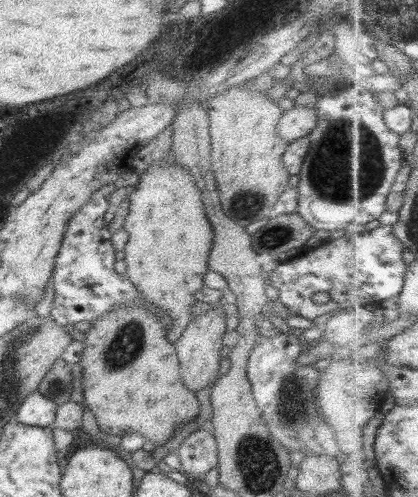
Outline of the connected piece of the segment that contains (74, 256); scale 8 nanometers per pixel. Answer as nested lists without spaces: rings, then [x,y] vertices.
[[[118,183],[105,185],[93,193],[91,199],[69,219],[51,275],[54,299],[50,316],[57,326],[69,327],[81,321],[93,324],[99,317],[108,315],[110,310],[118,306],[142,306],[157,317],[157,321],[167,332],[171,318],[167,318],[153,303],[146,301],[125,274],[118,275],[113,271],[116,251],[110,242],[111,232],[103,224],[103,215],[109,208],[107,197],[118,187]]]

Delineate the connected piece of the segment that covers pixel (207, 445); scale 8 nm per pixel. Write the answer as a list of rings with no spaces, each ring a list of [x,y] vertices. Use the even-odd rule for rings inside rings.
[[[210,425],[199,427],[182,440],[176,450],[181,461],[180,472],[189,481],[203,478],[203,475],[218,465],[216,442]]]

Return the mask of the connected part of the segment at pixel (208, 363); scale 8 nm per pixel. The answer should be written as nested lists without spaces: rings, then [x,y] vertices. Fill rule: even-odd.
[[[217,302],[211,304],[211,308],[208,311],[203,316],[193,317],[179,338],[172,343],[178,358],[182,383],[194,393],[207,386],[211,380],[214,379],[214,382],[217,380],[216,374],[219,368],[219,360],[222,358],[219,351],[223,347],[223,333],[226,332],[223,306]]]

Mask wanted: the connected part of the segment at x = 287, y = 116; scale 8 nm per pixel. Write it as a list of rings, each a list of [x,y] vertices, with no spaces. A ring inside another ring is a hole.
[[[294,105],[282,114],[276,124],[276,133],[289,144],[292,140],[309,134],[316,124],[317,115],[313,107]]]

